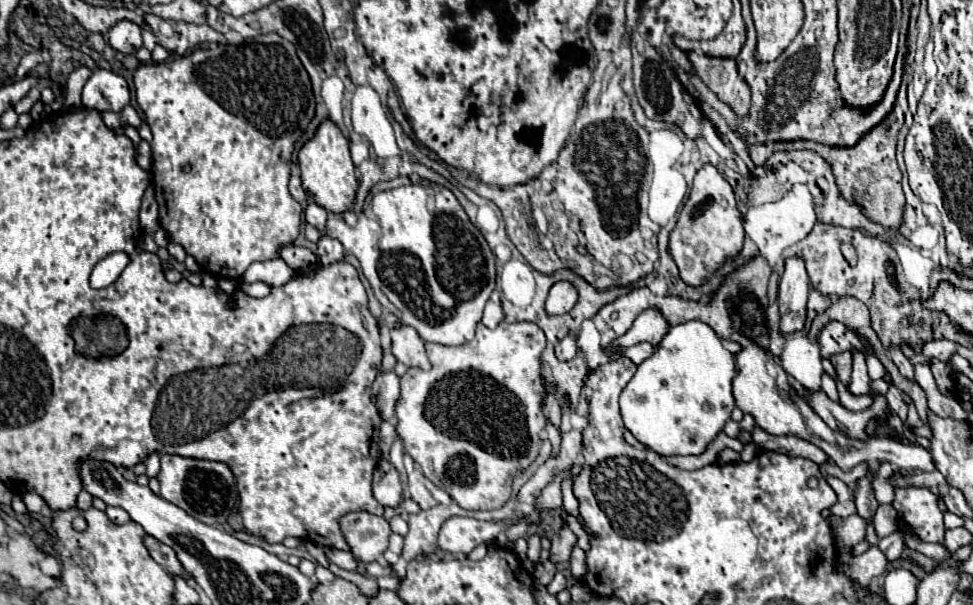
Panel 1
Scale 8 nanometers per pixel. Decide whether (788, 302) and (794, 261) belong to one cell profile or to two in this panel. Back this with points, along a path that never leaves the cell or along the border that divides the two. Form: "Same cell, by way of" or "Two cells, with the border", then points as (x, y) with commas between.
Same cell, by way of (785, 286)

